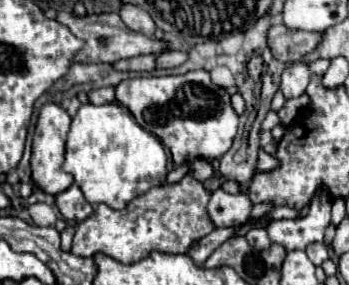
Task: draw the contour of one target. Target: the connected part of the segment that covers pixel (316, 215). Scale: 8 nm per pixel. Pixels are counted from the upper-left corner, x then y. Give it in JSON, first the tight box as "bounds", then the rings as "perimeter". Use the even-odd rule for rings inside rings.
{"bounds":[267,187,331,251],"perimeter":[[[319,187],[315,201],[311,201],[309,213],[301,219],[271,219],[267,233],[273,243],[283,245],[287,251],[305,249],[309,243],[323,241],[325,227],[331,223],[331,195],[325,187]]]}

